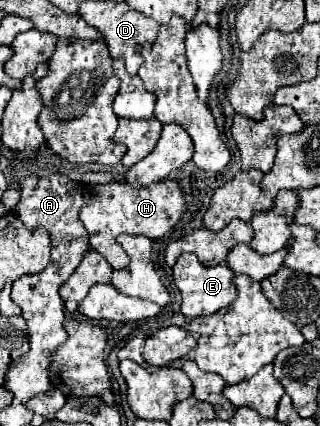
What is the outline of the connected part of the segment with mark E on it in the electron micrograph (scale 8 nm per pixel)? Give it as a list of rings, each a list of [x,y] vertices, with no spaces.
[[[183,254],[177,264],[173,266],[173,280],[177,288],[181,290],[183,304],[181,304],[181,314],[189,320],[205,314],[215,314],[217,310],[229,306],[237,298],[237,288],[233,284],[235,272],[229,266],[203,266],[199,264],[195,254]]]

